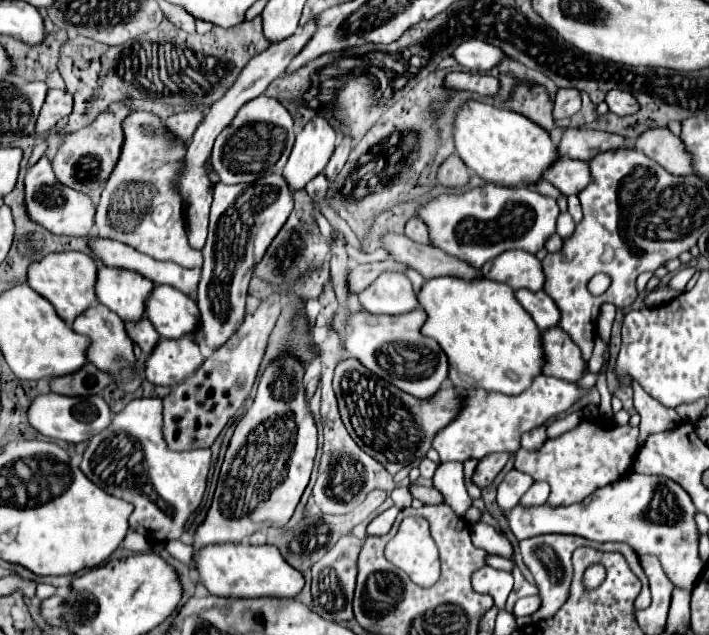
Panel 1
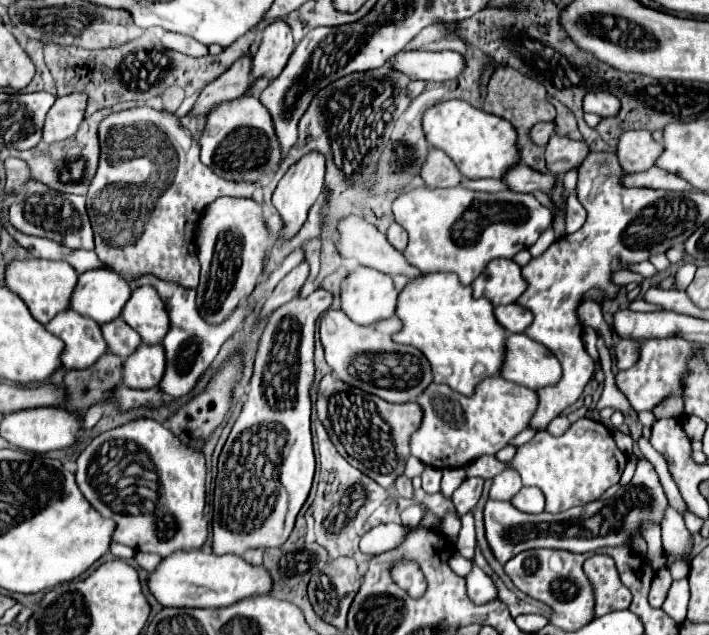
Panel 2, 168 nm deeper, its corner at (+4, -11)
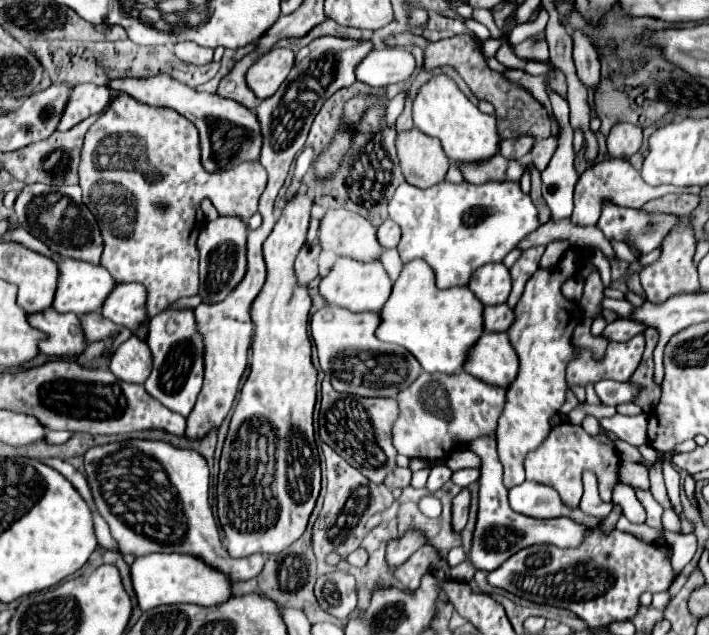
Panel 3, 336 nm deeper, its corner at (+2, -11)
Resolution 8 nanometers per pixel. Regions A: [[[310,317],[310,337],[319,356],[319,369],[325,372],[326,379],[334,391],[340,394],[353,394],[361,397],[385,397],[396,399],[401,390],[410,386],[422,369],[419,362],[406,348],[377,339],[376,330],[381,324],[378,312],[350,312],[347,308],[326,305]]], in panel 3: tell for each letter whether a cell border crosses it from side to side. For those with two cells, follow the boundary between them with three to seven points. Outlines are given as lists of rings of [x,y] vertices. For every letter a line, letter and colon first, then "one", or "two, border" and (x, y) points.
A: one

